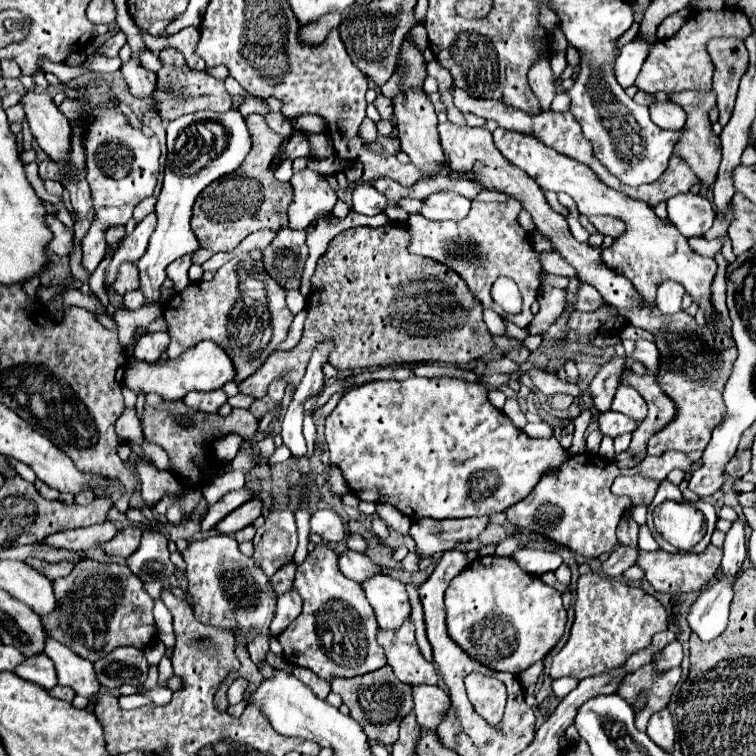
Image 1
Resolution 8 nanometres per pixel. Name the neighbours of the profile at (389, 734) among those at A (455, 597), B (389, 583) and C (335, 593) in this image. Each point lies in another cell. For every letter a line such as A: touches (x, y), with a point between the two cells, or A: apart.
A: apart
B: apart
C: touches (358, 674)

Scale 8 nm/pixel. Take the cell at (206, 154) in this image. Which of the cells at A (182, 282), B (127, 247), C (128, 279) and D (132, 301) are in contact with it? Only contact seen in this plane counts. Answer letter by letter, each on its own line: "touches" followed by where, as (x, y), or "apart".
A: touches (172, 261)
B: touches (150, 236)
C: touches (138, 275)
D: touches (142, 294)

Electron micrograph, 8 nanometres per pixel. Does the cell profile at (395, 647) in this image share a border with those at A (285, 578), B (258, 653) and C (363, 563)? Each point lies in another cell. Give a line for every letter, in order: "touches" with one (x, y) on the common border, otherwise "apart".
A: apart
B: apart
C: apart

